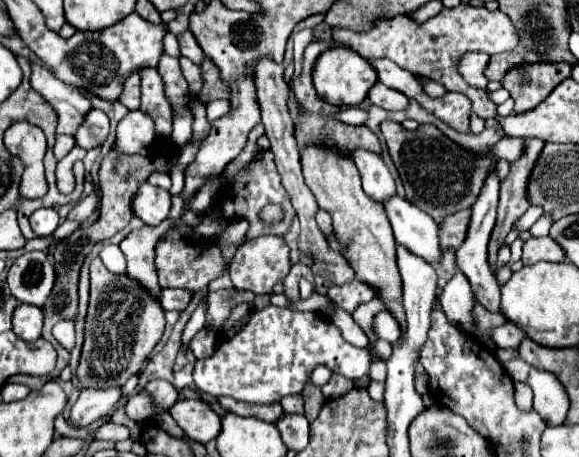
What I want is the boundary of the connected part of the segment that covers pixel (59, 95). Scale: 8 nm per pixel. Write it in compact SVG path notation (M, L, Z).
M32 65L30 83L58 111L58 133L74 135L92 109L90 99L38 65Z

